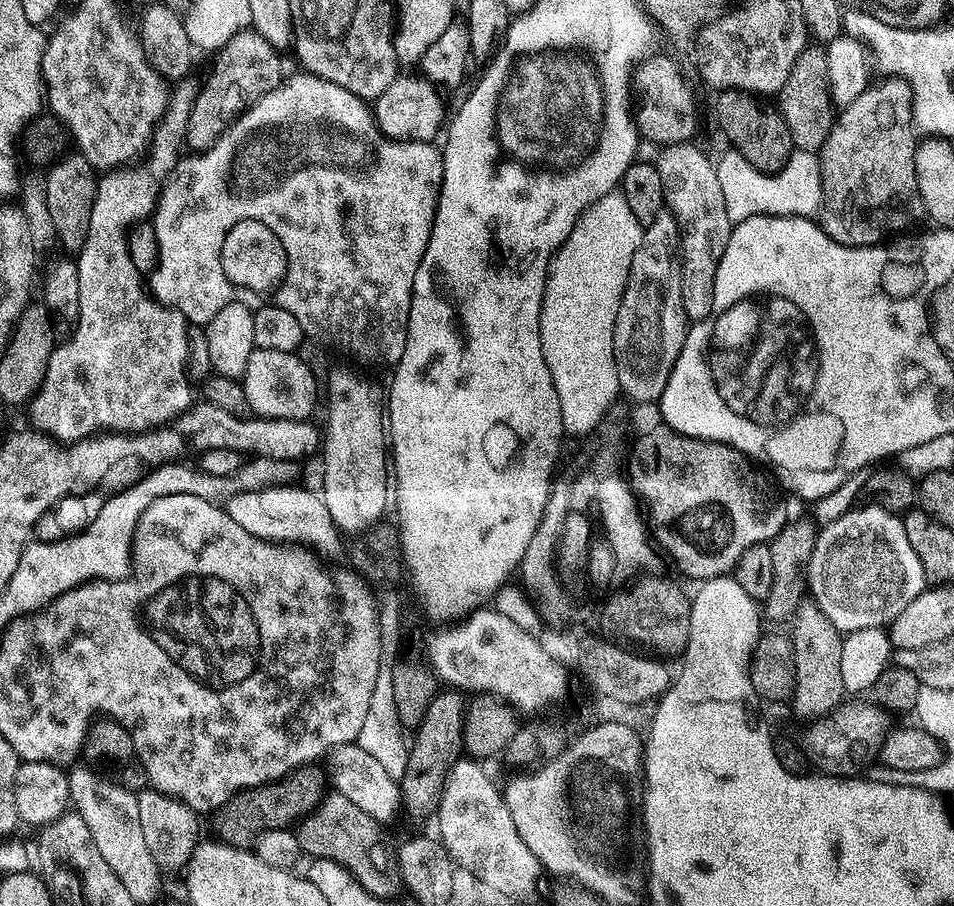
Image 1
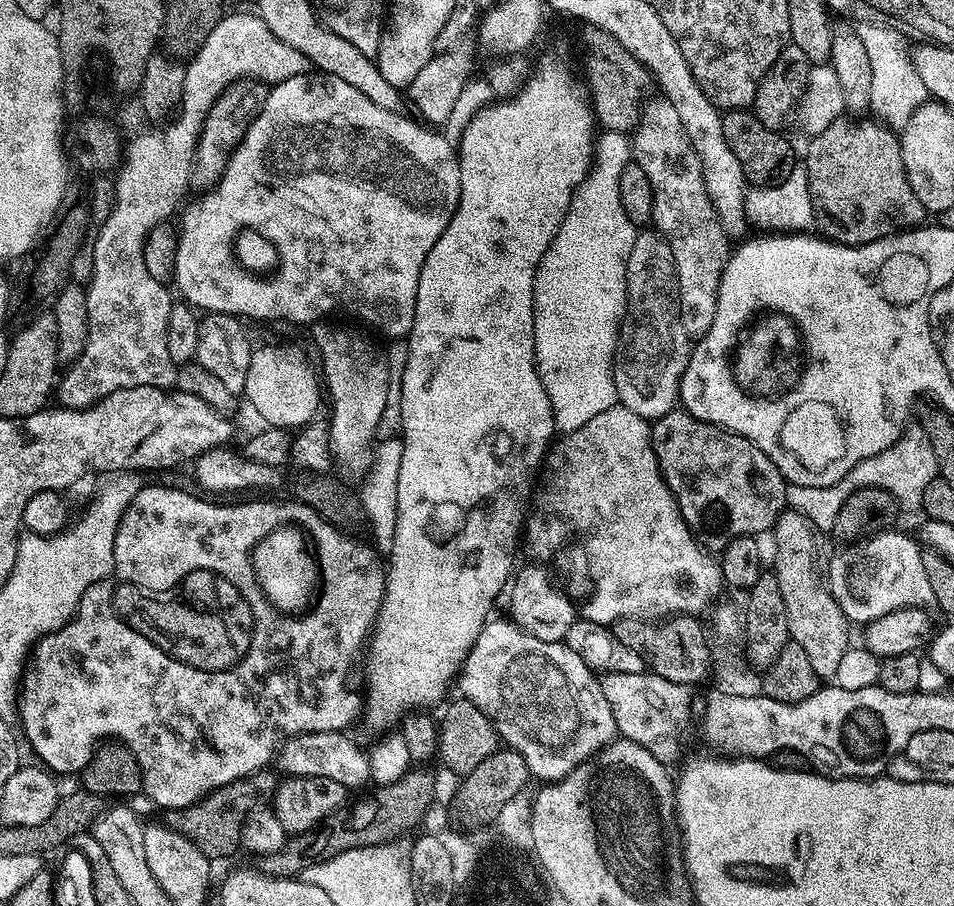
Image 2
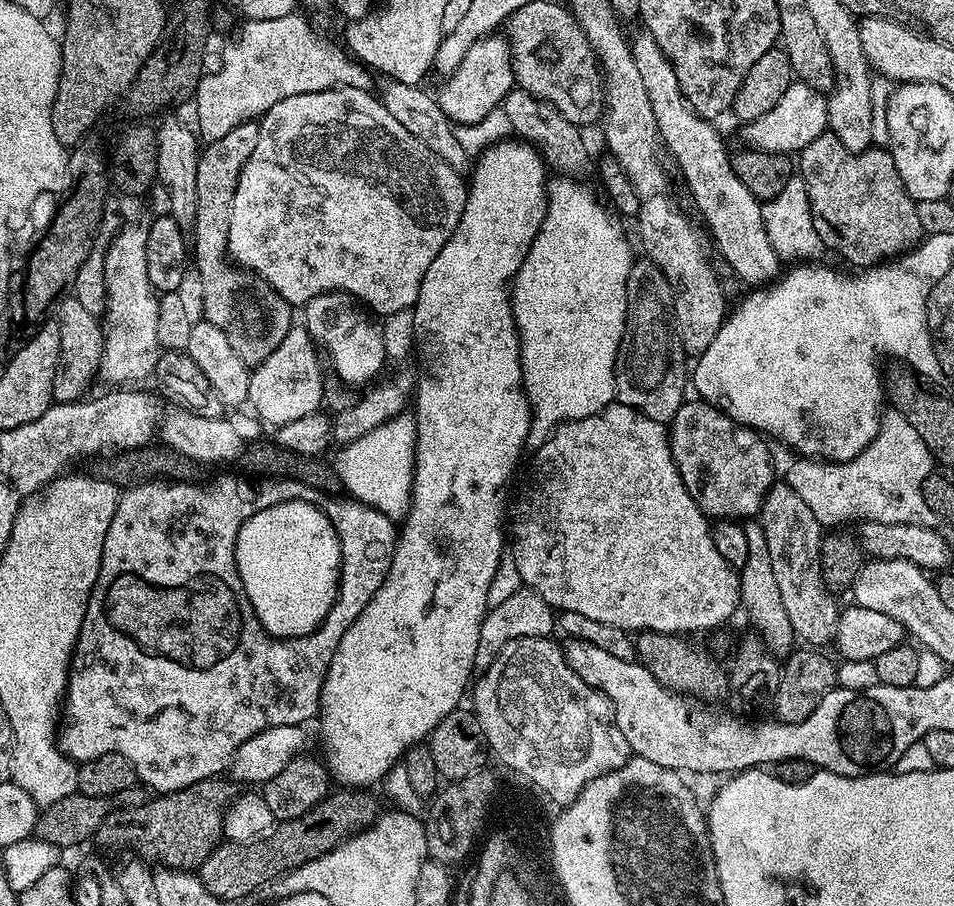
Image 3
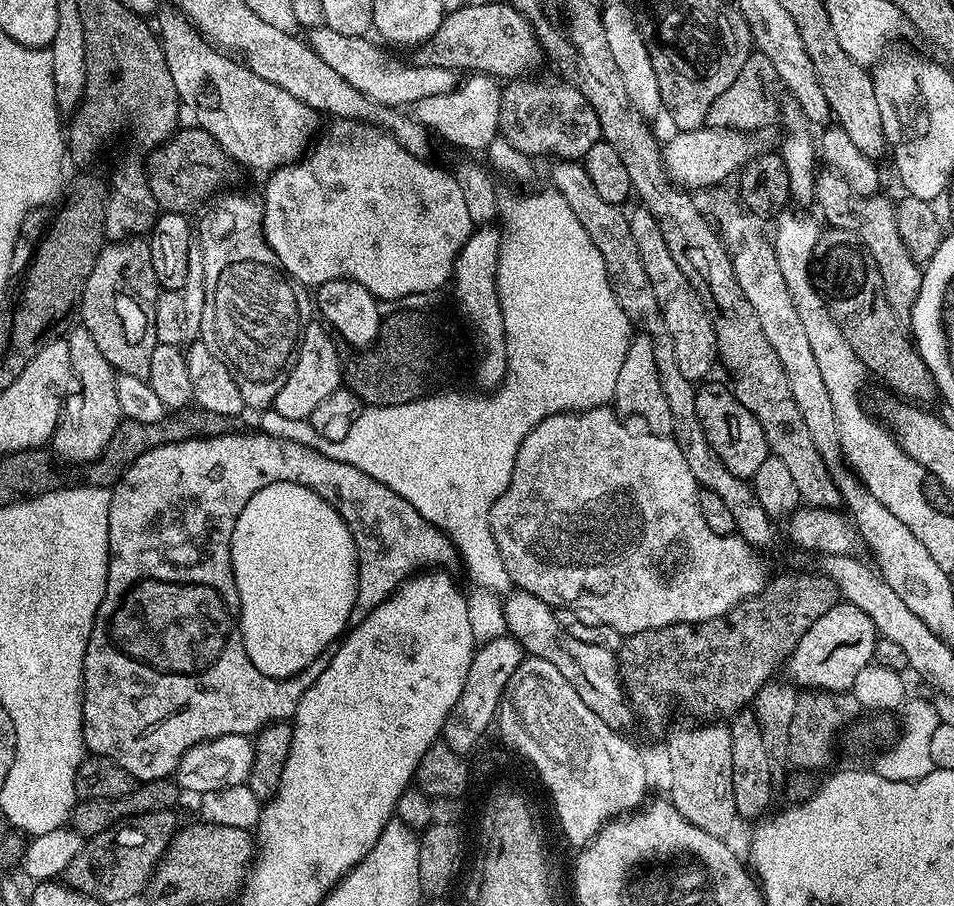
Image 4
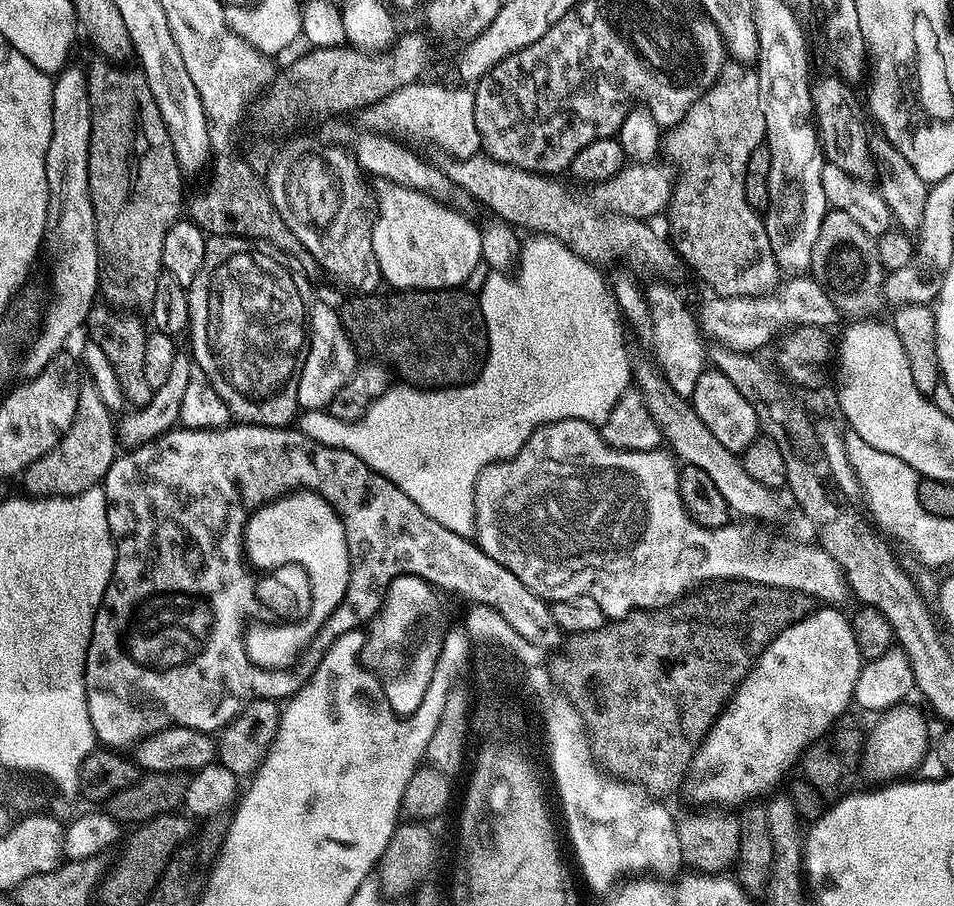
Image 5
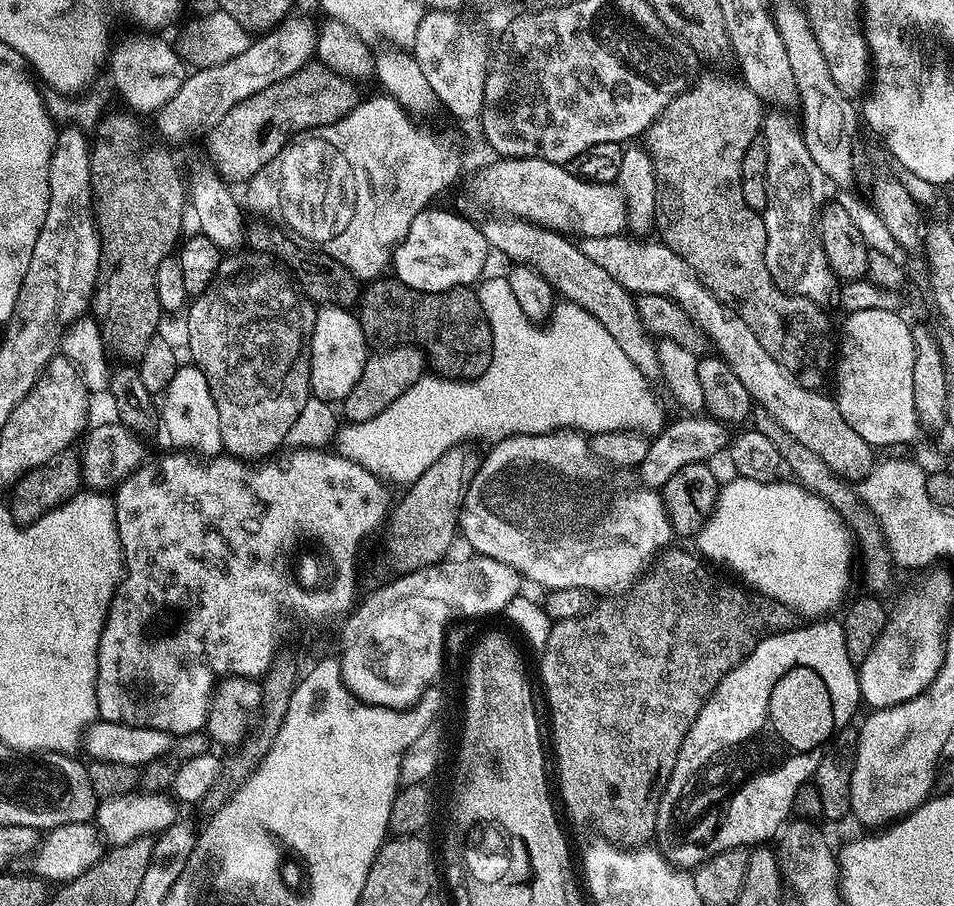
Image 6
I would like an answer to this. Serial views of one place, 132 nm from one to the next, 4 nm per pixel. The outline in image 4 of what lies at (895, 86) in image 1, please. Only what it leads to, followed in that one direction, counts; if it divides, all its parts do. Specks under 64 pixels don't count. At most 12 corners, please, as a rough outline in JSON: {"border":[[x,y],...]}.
{"border":[[816,173],[814,204],[858,234],[886,302],[911,317],[924,273],[898,234],[895,203]]}

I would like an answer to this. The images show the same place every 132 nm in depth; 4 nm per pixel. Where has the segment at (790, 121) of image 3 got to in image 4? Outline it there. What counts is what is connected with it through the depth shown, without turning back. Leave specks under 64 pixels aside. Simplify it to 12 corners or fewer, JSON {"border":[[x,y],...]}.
{"border":[[705,126],[662,144],[668,179],[720,184],[769,147],[767,131]]}

